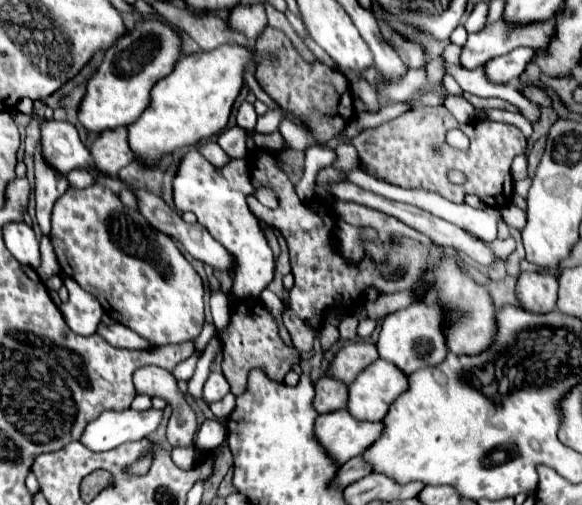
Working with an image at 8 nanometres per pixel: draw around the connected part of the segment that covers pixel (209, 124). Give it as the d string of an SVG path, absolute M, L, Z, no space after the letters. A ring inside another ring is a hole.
M223 44L211 52L197 52L183 56L175 70L159 80L151 90L151 104L137 122L127 126L131 150L143 166L153 168L161 156L173 150L183 150L195 142L215 136L227 126L231 106L245 84L245 72L259 64L255 50Z

